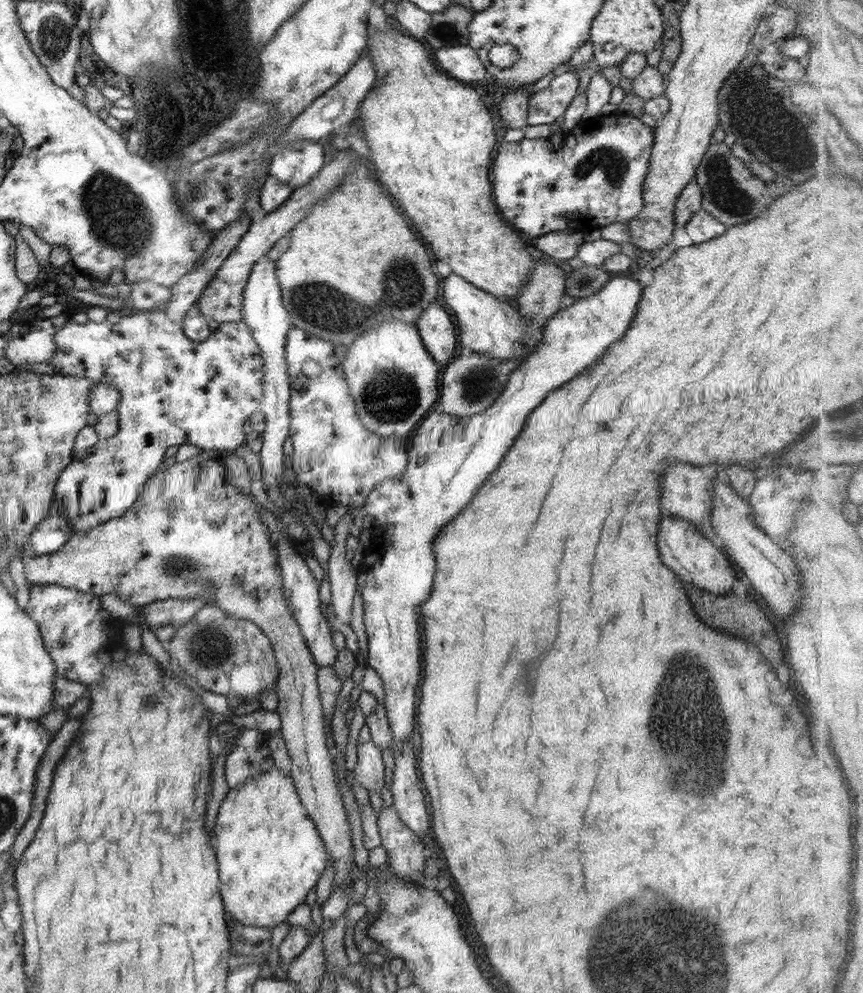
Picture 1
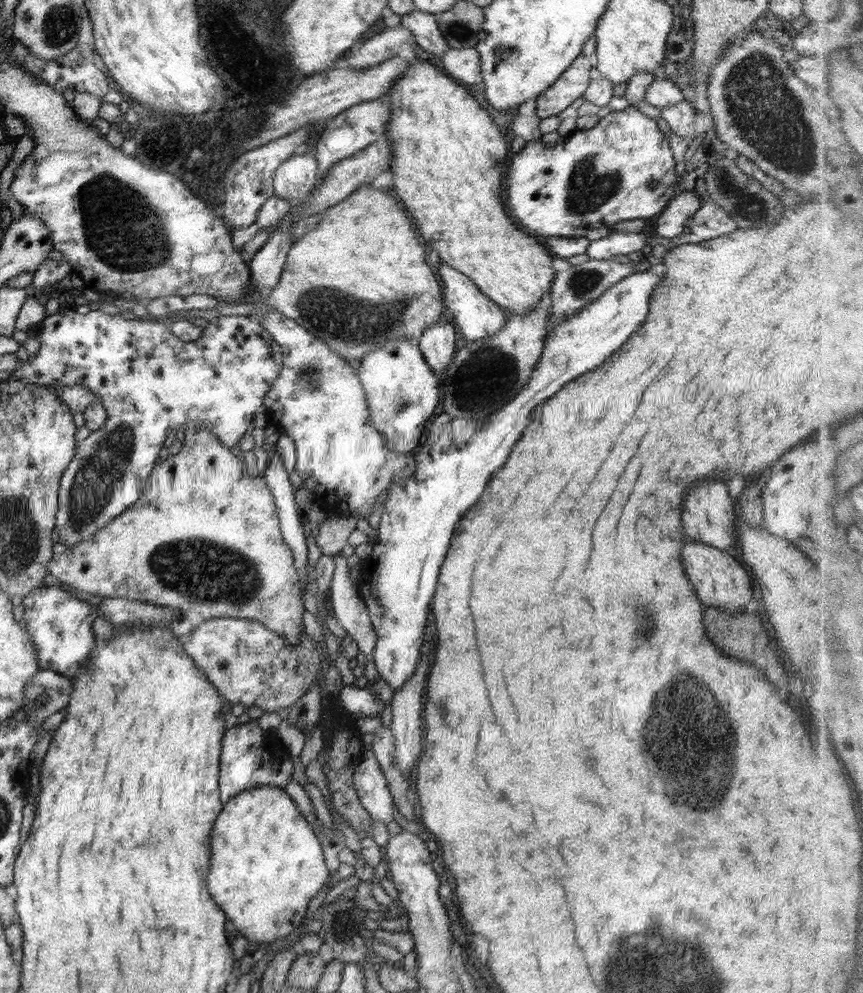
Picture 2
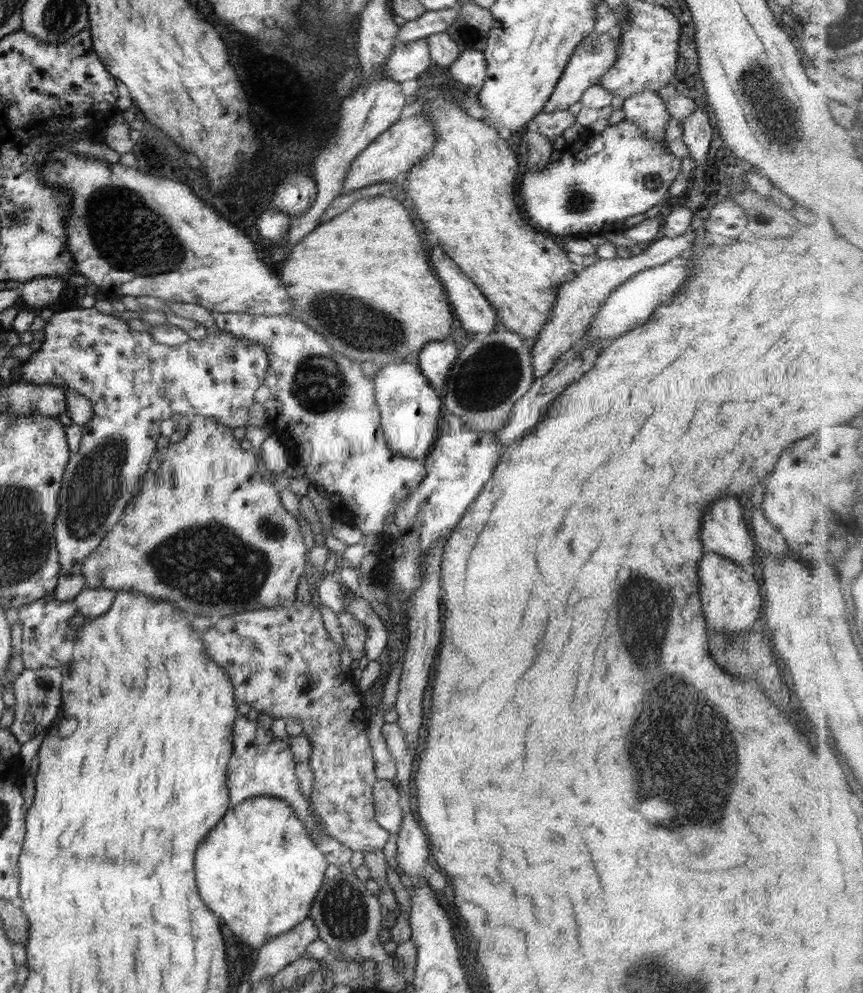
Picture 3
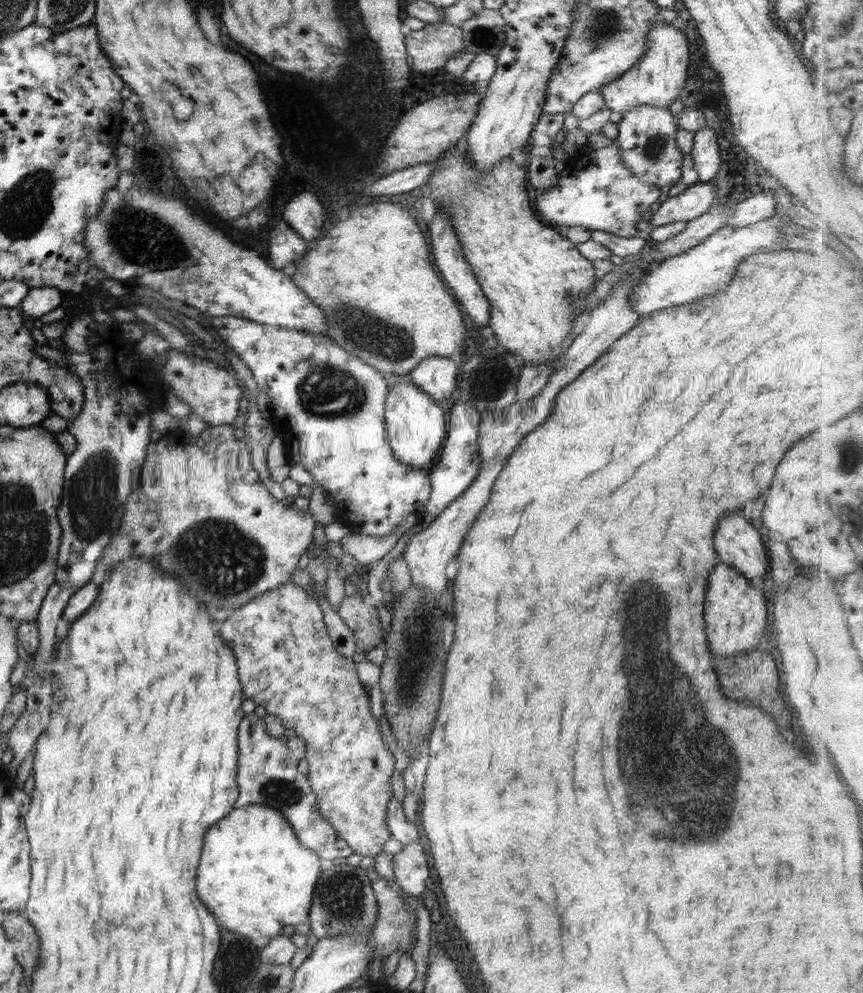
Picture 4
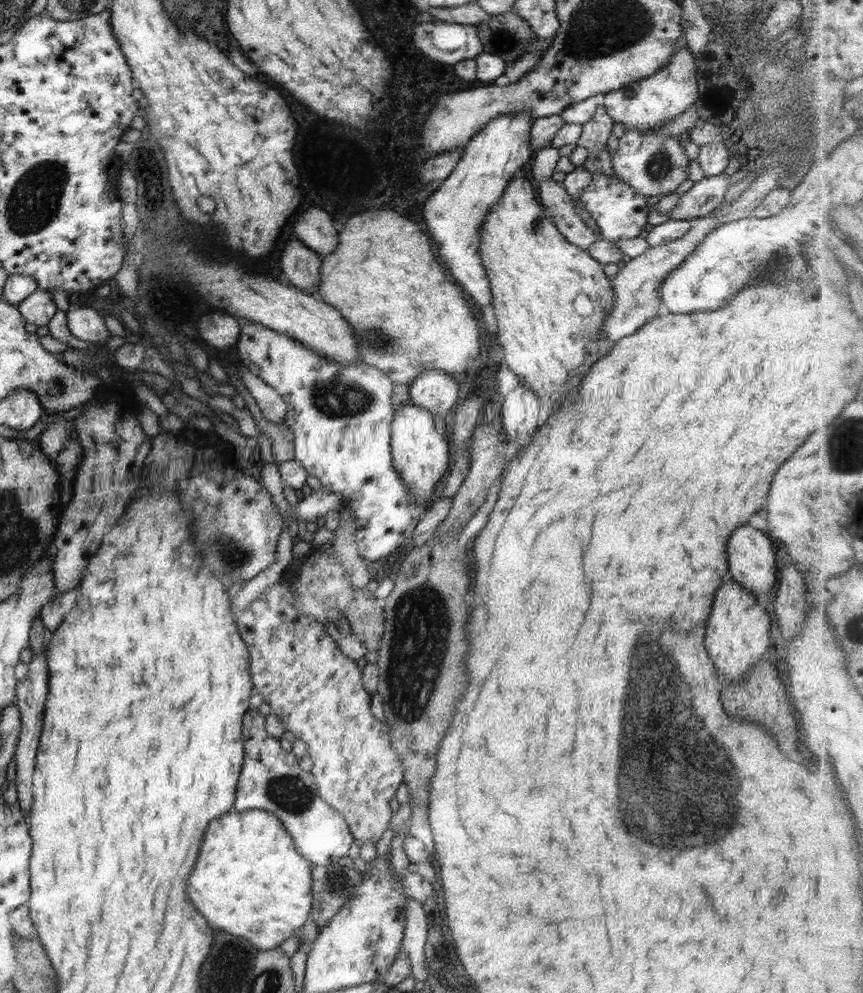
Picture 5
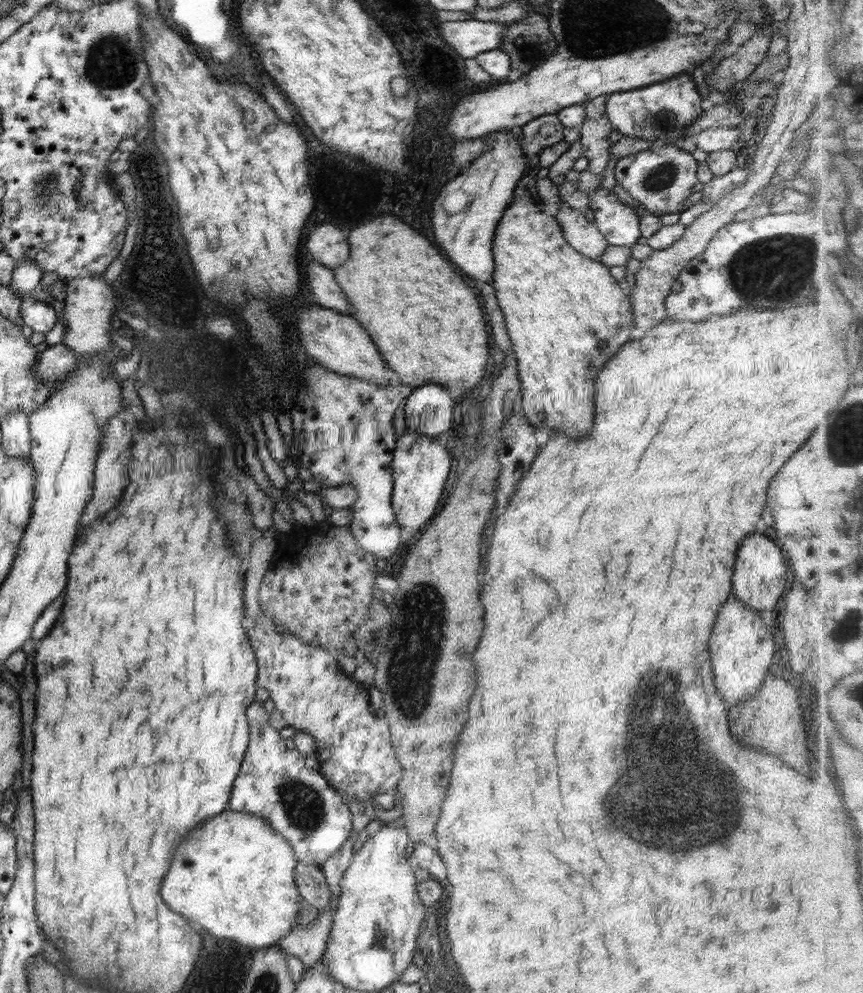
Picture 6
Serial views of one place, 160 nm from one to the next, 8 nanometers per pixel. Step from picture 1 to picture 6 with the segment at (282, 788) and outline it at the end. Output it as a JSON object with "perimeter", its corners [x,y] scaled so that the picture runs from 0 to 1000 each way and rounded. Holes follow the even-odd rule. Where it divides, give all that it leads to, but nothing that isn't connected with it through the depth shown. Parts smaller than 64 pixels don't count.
{"perimeter":[[[264,814],[211,845],[185,902],[197,916],[248,945],[264,945],[291,956],[315,954],[344,931],[350,908],[341,888],[344,868],[336,849],[309,826]]]}

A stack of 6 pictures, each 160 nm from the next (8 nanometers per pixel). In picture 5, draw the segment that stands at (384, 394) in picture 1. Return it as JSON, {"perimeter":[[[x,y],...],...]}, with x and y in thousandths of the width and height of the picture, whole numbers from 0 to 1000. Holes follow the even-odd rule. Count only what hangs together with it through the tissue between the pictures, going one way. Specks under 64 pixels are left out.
{"perimeter":[[[473,402],[470,408],[459,411],[457,414],[452,447],[457,471],[472,489],[476,502],[483,506],[496,504],[496,510],[499,510],[498,499],[505,495],[505,489],[510,487],[510,483],[517,477],[517,472],[521,467],[519,445],[505,433],[502,417],[492,411],[474,405]]]}

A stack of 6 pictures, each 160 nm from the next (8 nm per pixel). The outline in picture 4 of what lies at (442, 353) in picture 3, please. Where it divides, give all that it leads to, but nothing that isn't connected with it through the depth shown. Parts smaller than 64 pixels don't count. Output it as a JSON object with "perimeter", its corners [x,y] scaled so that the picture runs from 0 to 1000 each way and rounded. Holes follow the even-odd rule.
{"perimeter":[[[494,361],[475,375],[477,387],[510,407],[526,397],[531,369],[521,361]]]}

